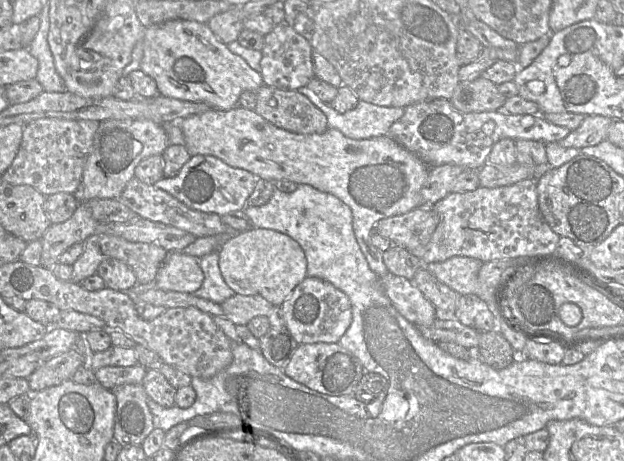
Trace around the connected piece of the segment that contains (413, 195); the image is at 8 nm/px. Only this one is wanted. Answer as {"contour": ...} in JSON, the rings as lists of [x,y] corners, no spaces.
{"contour":[[[239,106],[230,110],[210,109],[181,119],[179,123],[185,138],[184,145],[191,156],[212,155],[230,166],[248,170],[266,180],[284,179],[297,185],[308,184],[336,196],[352,211],[354,234],[370,269],[378,277],[389,272],[383,262],[382,252],[372,244],[370,236],[375,232],[375,224],[379,220],[407,213],[422,205],[421,189],[430,167],[417,155],[387,135],[356,140],[346,137],[334,128],[328,128],[320,134],[293,133],[275,126],[255,110]]]}

